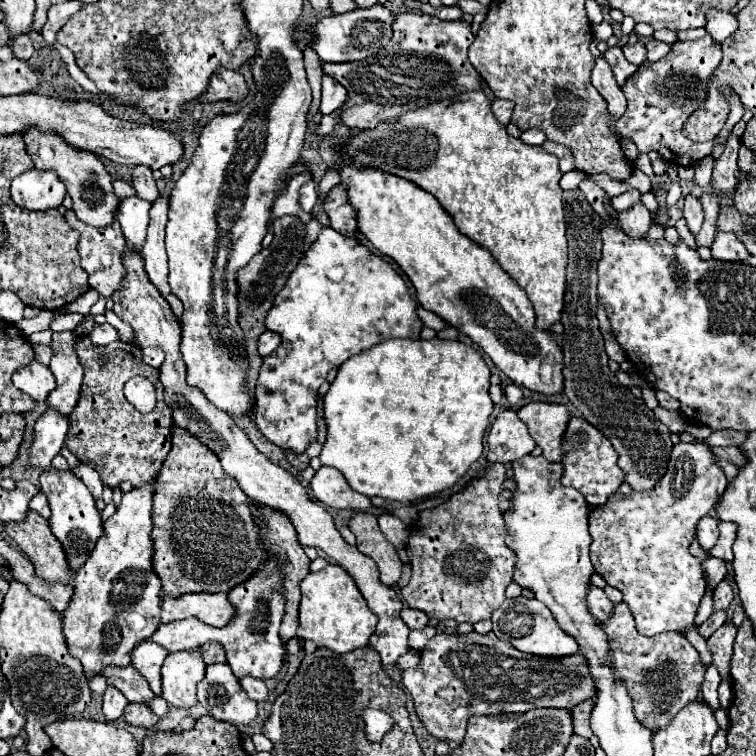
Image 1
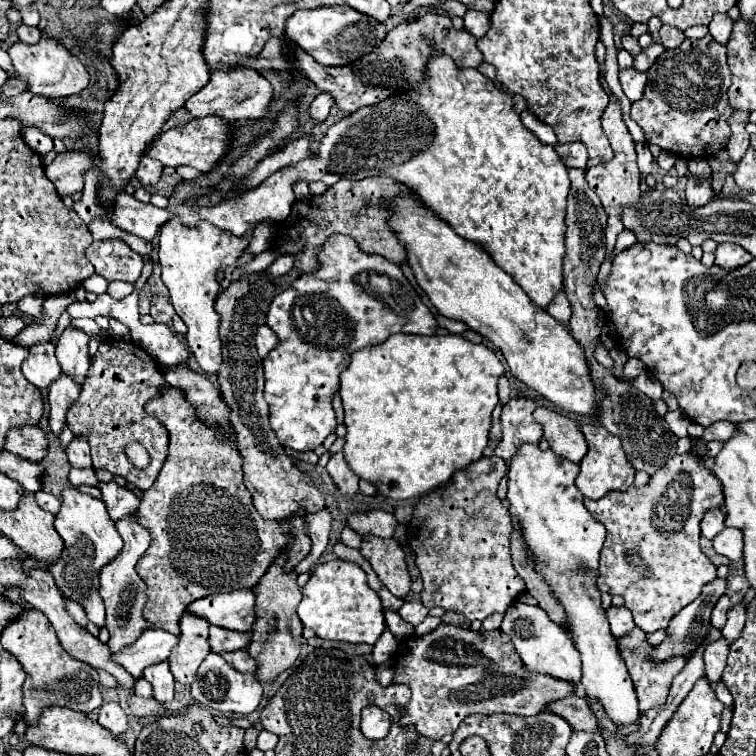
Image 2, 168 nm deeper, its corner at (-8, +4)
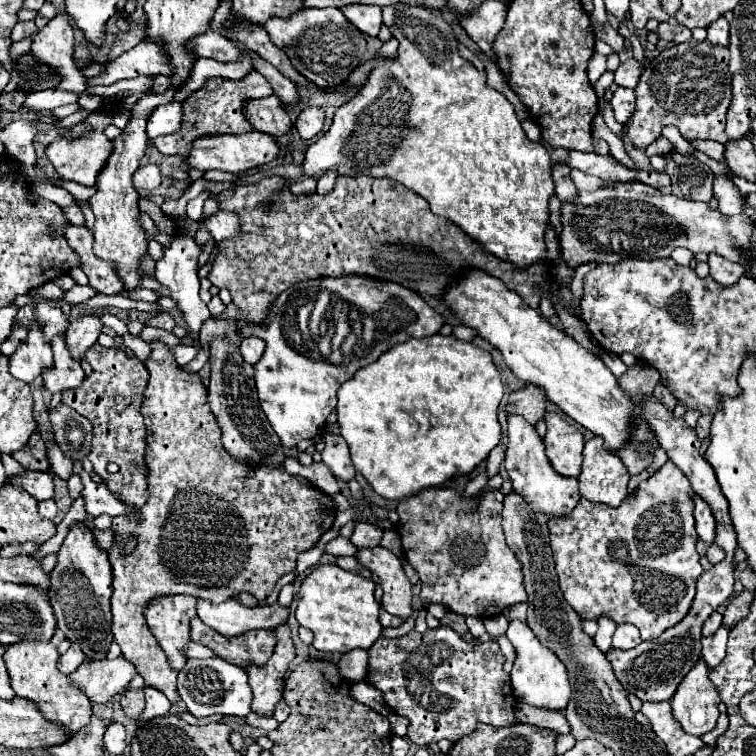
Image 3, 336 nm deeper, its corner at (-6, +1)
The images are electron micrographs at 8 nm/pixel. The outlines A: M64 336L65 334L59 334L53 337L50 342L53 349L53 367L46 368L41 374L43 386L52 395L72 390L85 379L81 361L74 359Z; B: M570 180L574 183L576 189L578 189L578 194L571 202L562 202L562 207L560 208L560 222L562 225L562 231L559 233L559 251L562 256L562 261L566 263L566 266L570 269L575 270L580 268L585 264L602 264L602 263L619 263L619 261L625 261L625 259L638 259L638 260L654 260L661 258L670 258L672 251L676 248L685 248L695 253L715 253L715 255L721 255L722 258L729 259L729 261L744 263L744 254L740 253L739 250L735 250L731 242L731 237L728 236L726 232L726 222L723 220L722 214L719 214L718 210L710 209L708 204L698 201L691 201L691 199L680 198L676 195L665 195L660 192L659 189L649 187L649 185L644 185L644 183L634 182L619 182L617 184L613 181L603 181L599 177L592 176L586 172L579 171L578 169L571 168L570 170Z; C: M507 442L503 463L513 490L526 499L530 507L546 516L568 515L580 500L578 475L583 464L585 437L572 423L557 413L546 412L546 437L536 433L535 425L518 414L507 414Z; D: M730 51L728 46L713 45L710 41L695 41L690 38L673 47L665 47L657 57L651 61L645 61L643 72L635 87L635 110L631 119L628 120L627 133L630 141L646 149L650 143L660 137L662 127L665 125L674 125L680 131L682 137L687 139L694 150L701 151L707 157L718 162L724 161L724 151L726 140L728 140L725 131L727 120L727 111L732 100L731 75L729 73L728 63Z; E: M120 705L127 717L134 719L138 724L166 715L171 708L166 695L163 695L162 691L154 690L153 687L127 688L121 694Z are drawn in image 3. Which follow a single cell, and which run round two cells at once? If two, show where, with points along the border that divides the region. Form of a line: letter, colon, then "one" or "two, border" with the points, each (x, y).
A: one
B: two, border (613, 184), (598, 187), (592, 191), (579, 192)
C: two, border (543, 438), (545, 454), (550, 465), (563, 476), (574, 476), (577, 478)
D: two, border (689, 142), (697, 138), (711, 139), (723, 144)
E: two, border (143, 689), (143, 709), (138, 717), (134, 719)

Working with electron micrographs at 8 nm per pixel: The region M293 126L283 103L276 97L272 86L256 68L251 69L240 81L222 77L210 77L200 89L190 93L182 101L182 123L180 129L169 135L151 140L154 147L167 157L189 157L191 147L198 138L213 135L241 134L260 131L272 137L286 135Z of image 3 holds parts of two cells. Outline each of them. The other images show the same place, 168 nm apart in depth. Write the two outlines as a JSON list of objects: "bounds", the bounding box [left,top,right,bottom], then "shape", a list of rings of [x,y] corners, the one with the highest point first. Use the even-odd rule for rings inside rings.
[{"bounds":[151,68,273,160],"shape":[[[256,68],[251,69],[240,81],[222,77],[210,77],[200,89],[190,93],[182,101],[182,123],[180,129],[169,135],[151,140],[154,147],[167,157],[177,156],[184,160],[189,157],[191,147],[198,138],[210,138],[213,135],[241,134],[255,131],[254,126],[244,116],[244,106],[254,99],[273,95],[272,86]]]},{"bounds":[244,94,293,138],"shape":[[[276,94],[247,103],[244,106],[244,116],[254,126],[255,131],[275,138],[286,135],[293,126],[293,121]]]}]

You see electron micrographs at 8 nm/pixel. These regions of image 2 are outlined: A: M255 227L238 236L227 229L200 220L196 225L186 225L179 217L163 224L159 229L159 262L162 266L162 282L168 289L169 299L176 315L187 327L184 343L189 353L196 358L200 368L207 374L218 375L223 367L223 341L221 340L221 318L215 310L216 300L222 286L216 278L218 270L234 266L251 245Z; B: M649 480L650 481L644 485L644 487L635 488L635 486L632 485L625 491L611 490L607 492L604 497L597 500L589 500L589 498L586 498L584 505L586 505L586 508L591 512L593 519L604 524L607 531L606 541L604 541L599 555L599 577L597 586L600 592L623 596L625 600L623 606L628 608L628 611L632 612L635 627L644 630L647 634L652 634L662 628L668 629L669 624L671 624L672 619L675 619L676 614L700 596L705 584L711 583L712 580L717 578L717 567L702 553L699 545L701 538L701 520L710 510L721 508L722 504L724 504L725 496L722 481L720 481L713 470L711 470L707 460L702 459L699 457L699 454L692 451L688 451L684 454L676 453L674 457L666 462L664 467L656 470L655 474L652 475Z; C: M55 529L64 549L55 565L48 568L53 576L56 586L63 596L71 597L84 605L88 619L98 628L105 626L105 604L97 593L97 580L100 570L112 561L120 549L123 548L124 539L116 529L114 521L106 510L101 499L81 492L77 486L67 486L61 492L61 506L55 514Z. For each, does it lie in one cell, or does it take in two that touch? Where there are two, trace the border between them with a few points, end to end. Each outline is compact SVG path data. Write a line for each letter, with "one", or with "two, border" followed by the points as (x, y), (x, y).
A: one
B: one
C: one

